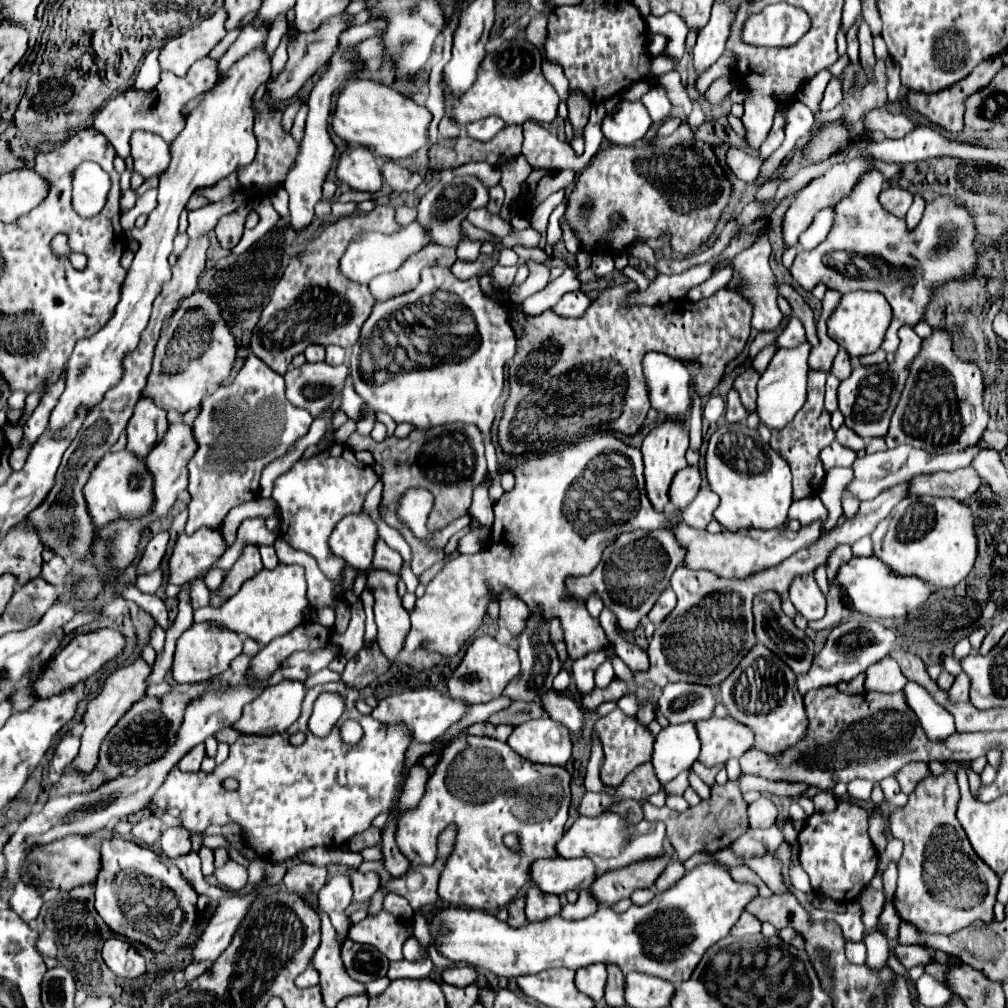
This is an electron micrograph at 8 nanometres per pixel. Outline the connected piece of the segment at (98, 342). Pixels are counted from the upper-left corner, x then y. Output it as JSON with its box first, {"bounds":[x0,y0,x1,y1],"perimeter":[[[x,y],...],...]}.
{"bounds":[49,48,271,432],"perimeter":[[[263,48],[239,60],[239,64],[235,64],[235,68],[231,68],[231,72],[205,96],[203,104],[191,112],[185,128],[171,144],[171,164],[161,174],[157,206],[149,214],[147,224],[133,230],[133,238],[139,242],[139,248],[121,286],[121,300],[111,320],[95,336],[79,340],[71,354],[67,364],[65,390],[49,418],[49,428],[53,432],[63,430],[71,420],[75,420],[77,408],[91,412],[103,400],[105,392],[123,378],[123,358],[127,352],[137,348],[141,332],[147,328],[153,300],[159,296],[161,286],[171,280],[171,266],[167,258],[173,250],[173,238],[177,236],[179,214],[197,190],[215,186],[219,180],[235,172],[237,166],[249,164],[255,158],[257,138],[253,134],[251,98],[257,88],[267,82],[269,74],[271,60]]]}

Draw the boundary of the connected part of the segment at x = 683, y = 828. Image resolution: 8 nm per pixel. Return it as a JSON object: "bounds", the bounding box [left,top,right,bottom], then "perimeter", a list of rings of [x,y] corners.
{"bounds":[643,782,749,860],"perimeter":[[[727,782],[723,786],[715,784],[711,788],[711,796],[709,800],[699,802],[697,806],[687,808],[685,812],[673,812],[667,806],[663,808],[655,808],[649,802],[643,804],[643,812],[645,818],[649,822],[663,822],[667,828],[667,840],[671,842],[671,846],[675,848],[679,860],[687,860],[697,852],[717,852],[721,848],[731,846],[743,832],[749,830],[749,822],[747,822],[747,802],[741,796],[739,790],[739,782]]]}

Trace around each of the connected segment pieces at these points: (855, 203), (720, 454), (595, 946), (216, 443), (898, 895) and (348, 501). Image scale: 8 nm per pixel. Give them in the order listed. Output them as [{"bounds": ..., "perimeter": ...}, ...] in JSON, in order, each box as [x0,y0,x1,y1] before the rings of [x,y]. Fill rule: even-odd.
[{"bounds":[791,168,975,352],"perimeter":[[[877,168],[867,170],[853,190],[835,206],[837,218],[829,236],[813,250],[799,252],[791,274],[805,290],[823,282],[827,288],[843,294],[851,290],[881,292],[893,308],[893,322],[881,348],[895,352],[899,346],[897,330],[903,324],[915,326],[925,318],[923,308],[931,302],[933,290],[943,284],[947,276],[965,276],[973,270],[975,226],[957,200],[939,198],[925,208],[925,216],[917,228],[909,232],[905,220],[889,214],[879,204],[879,186],[883,186],[883,182],[885,176]],[[883,268],[887,268],[887,276],[883,276]]]},{"bounds":[705,424,793,528],"perimeter":[[[725,424],[719,426],[707,446],[705,454],[705,470],[709,486],[715,494],[719,494],[721,502],[715,510],[715,520],[723,528],[779,528],[787,520],[787,510],[793,502],[791,498],[791,470],[787,462],[773,452],[773,448],[761,440],[757,430],[751,430],[747,424]]]},{"bounds":[429,864,755,984],"perimeter":[[[701,864],[667,892],[657,892],[649,904],[633,904],[623,914],[615,914],[611,908],[599,908],[599,912],[583,920],[551,916],[541,922],[511,928],[507,922],[483,910],[445,908],[433,914],[429,930],[437,932],[437,926],[447,930],[447,934],[437,936],[433,942],[443,958],[453,964],[463,962],[473,968],[487,968],[505,978],[539,974],[549,968],[579,970],[595,962],[611,962],[617,964],[623,974],[635,970],[675,984],[689,980],[705,950],[729,934],[755,896],[755,886],[735,882],[721,864]]]},{"bounds":[185,352,311,532],"perimeter":[[[253,352],[231,384],[221,384],[201,402],[201,412],[193,422],[197,452],[189,460],[189,520],[185,532],[199,528],[217,530],[233,506],[259,496],[263,468],[283,456],[289,446],[307,434],[311,414],[295,408],[283,392],[283,376],[273,372]]]},{"bounds":[889,772,999,934],"perimeter":[[[945,772],[923,780],[909,802],[889,814],[891,836],[905,842],[893,904],[901,920],[931,934],[953,934],[975,920],[991,922],[997,902],[999,876],[971,848],[955,816],[959,798],[955,774]]]},{"bounds":[273,444,377,592],"perimeter":[[[333,444],[327,450],[307,458],[297,460],[285,474],[273,482],[273,500],[281,512],[281,538],[293,548],[299,548],[315,556],[319,570],[331,580],[333,588],[339,592],[343,588],[343,560],[333,560],[329,550],[329,536],[335,524],[347,516],[347,512],[361,512],[367,492],[377,482],[377,474],[371,466],[359,462],[349,448],[343,444]]]}]

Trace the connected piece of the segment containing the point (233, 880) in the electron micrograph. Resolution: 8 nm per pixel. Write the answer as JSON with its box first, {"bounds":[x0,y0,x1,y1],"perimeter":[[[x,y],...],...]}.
{"bounds":[215,862,247,890],"perimeter":[[[227,862],[223,868],[215,870],[215,878],[219,886],[227,890],[241,890],[247,884],[247,868],[243,868],[237,862]]]}

